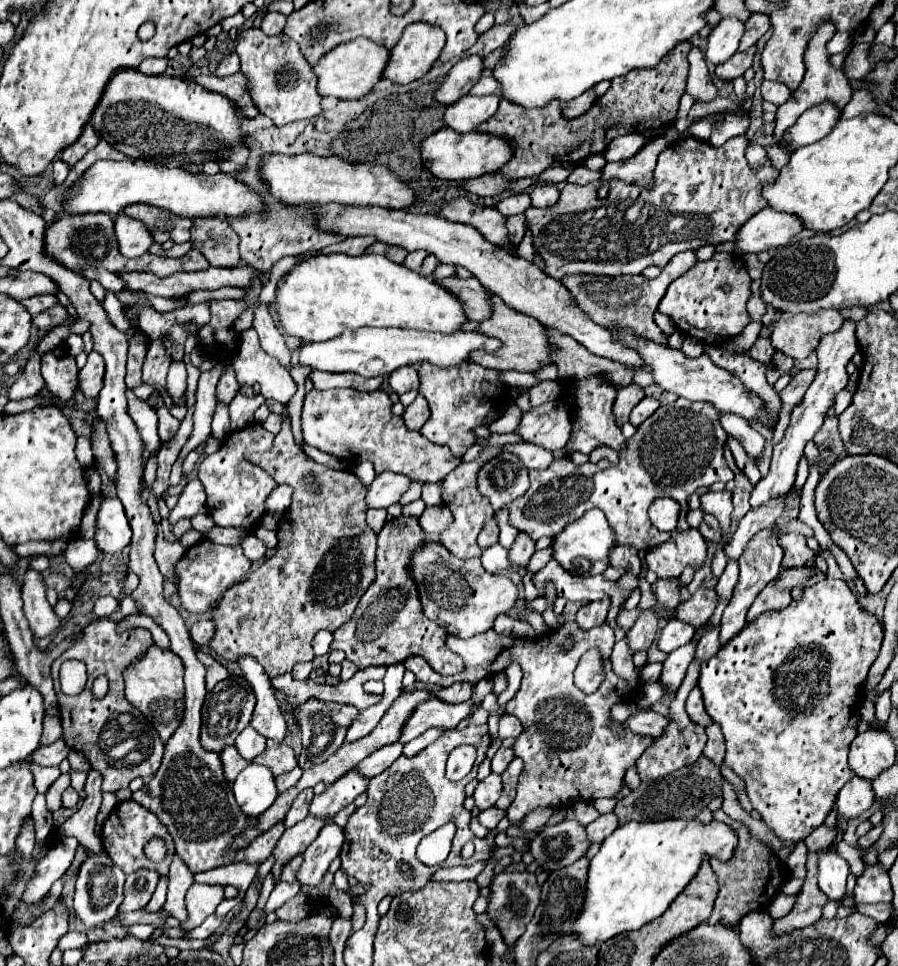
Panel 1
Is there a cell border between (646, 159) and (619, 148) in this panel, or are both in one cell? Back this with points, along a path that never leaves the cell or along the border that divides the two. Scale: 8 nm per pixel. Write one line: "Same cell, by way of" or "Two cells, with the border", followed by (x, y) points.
Two cells, with the border (607, 162), (625, 161), (634, 158), (634, 155), (637, 155), (641, 151), (641, 148), (643, 148), (643, 146), (646, 146), (647, 143), (653, 137)

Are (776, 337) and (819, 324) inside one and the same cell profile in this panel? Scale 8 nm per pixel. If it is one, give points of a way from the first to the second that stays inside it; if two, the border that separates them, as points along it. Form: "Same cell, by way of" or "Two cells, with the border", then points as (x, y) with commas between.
Same cell, by way of (797, 325)

